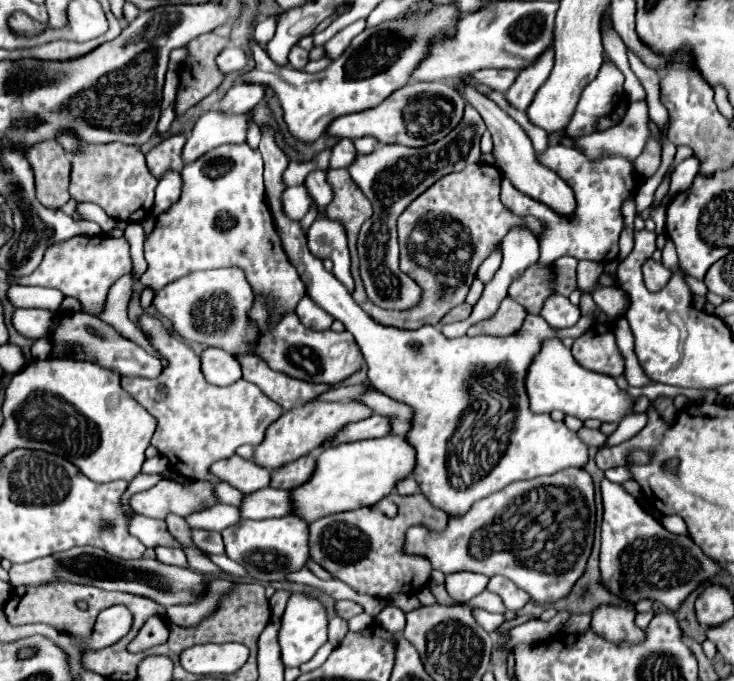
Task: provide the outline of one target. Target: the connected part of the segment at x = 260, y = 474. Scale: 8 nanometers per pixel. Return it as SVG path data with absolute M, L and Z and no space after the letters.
M240 455L216 461L210 469L216 477L240 489L242 493L252 493L262 487L268 487L272 477L270 469L256 465L252 459L242 459Z

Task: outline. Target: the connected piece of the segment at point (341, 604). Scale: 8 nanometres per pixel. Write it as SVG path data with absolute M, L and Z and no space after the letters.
M338 601L338 603L336 603L336 611L338 611L338 615L340 615L342 619L348 621L350 617L362 613L364 609L362 609L358 603L354 603L354 601Z

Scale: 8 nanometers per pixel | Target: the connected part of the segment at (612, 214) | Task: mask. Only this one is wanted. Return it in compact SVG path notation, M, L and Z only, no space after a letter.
M562 145L550 147L546 153L537 155L537 159L548 169L556 171L572 187L576 197L576 211L572 213L572 219L560 219L556 211L521 193L508 179L502 181L502 203L508 211L512 211L514 215L534 215L548 225L548 231L544 231L540 239L538 263L546 265L564 255L590 261L614 261L618 257L618 237L624 225L624 217L620 213L622 201L634 197L638 189L634 165L626 163L626 159L592 161L584 157L580 151Z

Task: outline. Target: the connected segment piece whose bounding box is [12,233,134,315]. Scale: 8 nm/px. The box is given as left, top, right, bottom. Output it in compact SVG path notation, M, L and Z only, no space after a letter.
M94 235L94 237L76 237L64 243L56 243L48 247L42 263L38 269L28 275L26 279L12 279L18 285L38 285L38 287L54 287L64 293L64 297L74 297L80 301L80 307L88 315L100 315L106 305L106 295L110 287L126 273L132 273L132 259L130 259L130 245L124 237L108 237L108 235Z

